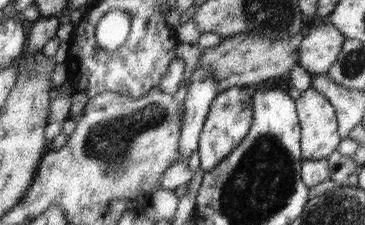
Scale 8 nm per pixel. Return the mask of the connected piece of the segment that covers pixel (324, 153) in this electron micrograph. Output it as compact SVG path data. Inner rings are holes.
M312 86L304 90L297 99L297 112L301 122L301 148L303 149L303 160L329 159L341 142L341 135L337 130L337 117L335 107Z

